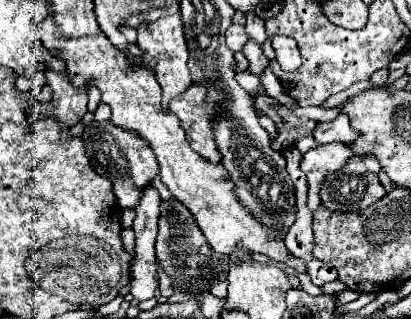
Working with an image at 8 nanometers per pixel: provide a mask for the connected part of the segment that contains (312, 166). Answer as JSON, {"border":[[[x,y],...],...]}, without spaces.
{"border":[[[324,144],[316,146],[302,154],[300,168],[308,176],[308,208],[314,212],[320,206],[320,182],[334,170],[338,170],[348,158],[352,158],[354,152],[346,144]]]}

